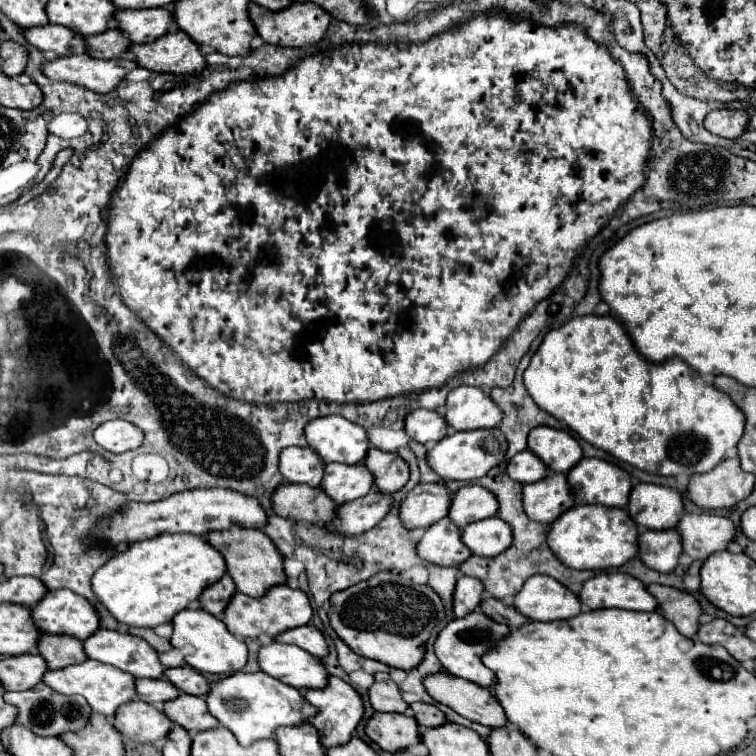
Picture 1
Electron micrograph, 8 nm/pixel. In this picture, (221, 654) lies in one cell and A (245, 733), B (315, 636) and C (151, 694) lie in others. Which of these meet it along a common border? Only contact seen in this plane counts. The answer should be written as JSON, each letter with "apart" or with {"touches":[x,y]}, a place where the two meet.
{"A":{"touches":[232,673]},"B":"apart","C":"apart"}

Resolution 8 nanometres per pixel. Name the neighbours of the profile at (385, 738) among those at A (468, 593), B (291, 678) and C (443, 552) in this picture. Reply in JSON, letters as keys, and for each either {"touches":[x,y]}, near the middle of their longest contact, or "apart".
{"A":"apart","B":"apart","C":"apart"}

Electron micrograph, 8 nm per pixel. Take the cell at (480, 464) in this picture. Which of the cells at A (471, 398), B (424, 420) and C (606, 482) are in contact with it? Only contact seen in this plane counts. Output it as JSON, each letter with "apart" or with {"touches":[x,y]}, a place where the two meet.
{"A":{"touches":[475,429]},"B":{"touches":[439,440]},"C":"apart"}

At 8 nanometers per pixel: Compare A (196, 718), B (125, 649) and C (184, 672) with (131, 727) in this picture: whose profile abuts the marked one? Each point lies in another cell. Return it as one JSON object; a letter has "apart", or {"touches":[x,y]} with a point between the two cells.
{"A":{"touches":[167,715]},"B":"apart","C":"apart"}

